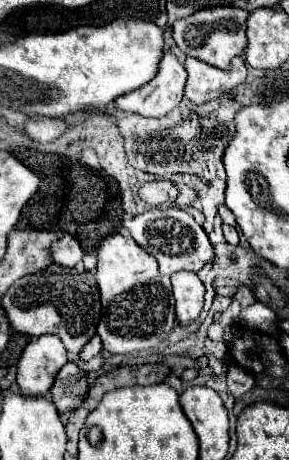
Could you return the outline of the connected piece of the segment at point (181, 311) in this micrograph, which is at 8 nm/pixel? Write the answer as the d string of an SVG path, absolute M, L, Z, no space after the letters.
M174 273L172 291L176 299L176 319L180 325L190 325L202 311L204 285L196 273Z

